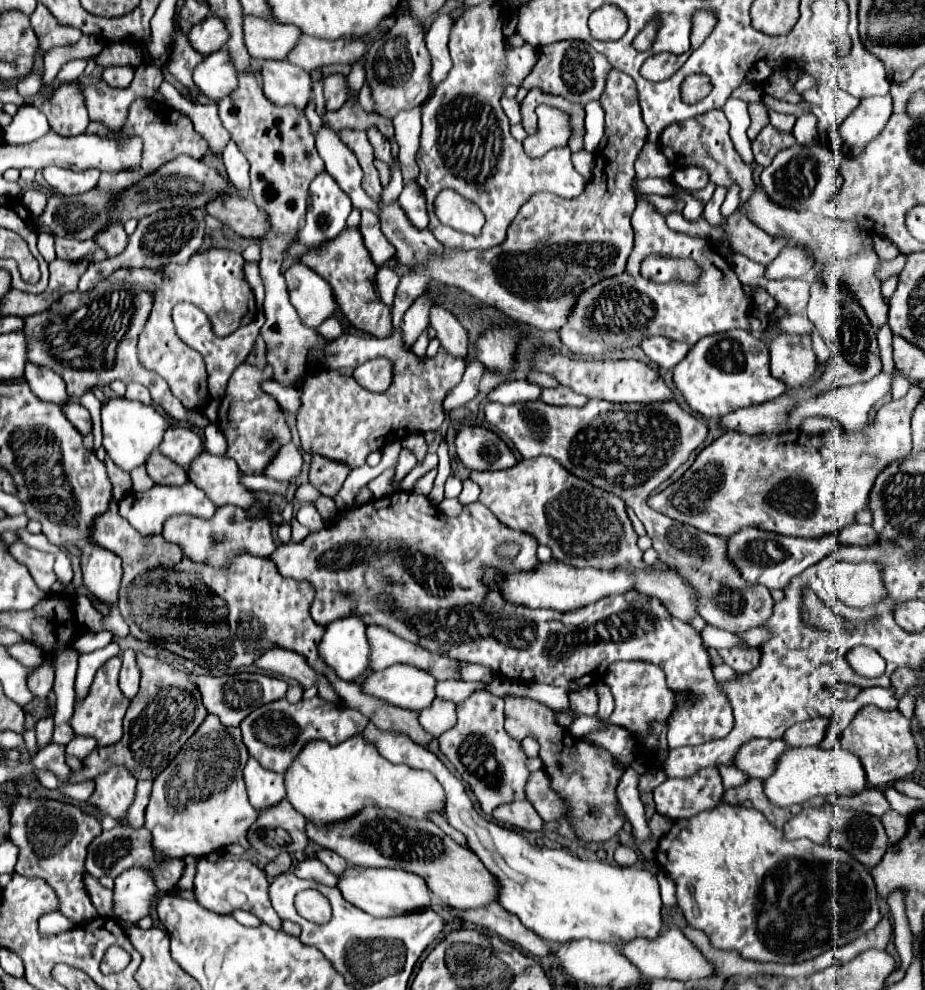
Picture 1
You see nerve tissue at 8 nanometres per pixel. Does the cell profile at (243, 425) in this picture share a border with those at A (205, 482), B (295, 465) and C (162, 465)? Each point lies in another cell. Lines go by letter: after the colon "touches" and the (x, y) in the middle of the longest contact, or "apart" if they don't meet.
A: touches (235, 461)
B: touches (275, 454)
C: apart

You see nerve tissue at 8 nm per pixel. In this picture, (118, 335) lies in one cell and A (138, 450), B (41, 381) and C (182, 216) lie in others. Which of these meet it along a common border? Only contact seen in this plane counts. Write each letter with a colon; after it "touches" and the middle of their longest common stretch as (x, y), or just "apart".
A: touches (164, 415)
B: touches (56, 372)
C: touches (116, 271)

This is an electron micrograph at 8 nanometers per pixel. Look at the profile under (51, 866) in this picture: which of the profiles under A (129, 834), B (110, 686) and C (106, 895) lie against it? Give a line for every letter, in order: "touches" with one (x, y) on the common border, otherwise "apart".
A: touches (87, 850)
B: apart
C: touches (89, 895)

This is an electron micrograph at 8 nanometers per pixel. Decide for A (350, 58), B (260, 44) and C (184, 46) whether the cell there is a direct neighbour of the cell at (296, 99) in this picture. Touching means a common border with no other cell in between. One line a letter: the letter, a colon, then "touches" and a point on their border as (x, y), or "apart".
A: touches (298, 65)
B: touches (272, 59)
C: apart

